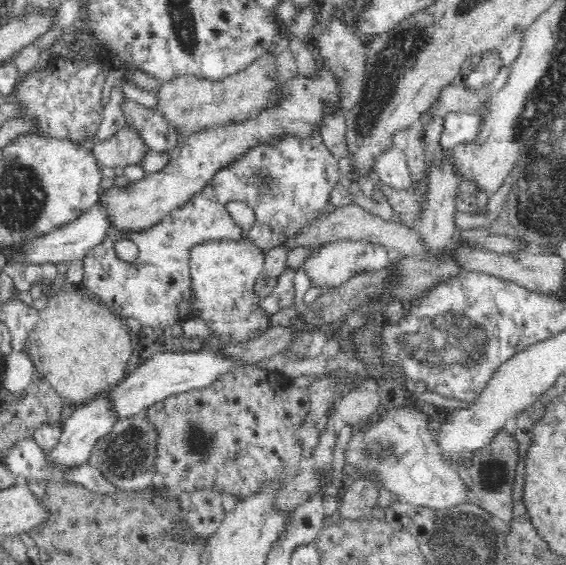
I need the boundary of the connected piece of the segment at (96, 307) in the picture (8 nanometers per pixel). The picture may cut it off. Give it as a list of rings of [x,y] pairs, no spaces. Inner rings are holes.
[[[56,287],[48,300],[38,307],[37,323],[26,340],[25,351],[33,361],[37,375],[49,381],[53,389],[59,391],[59,395],[69,400],[72,406],[94,399],[127,376],[125,367],[132,354],[132,336],[125,321],[105,304],[82,288],[61,290]]]

